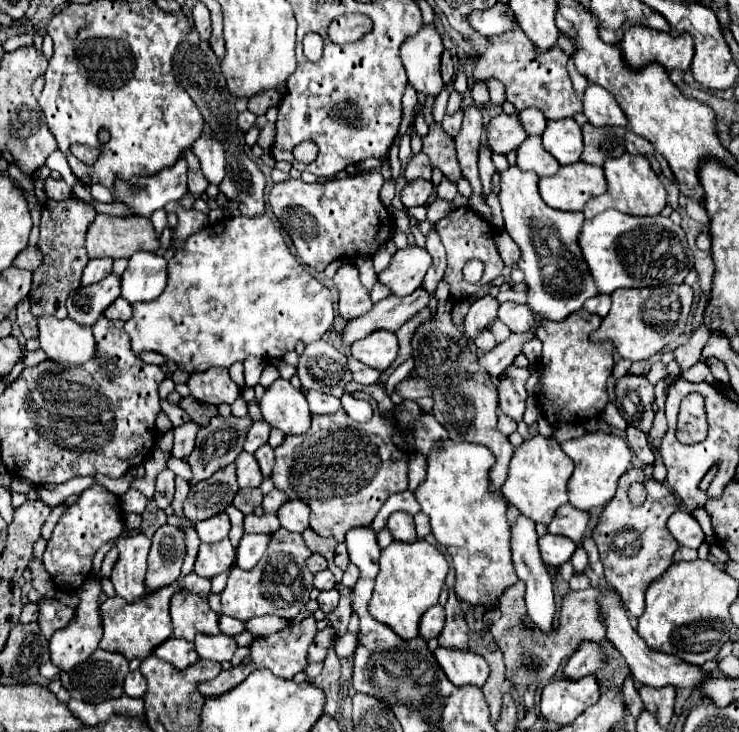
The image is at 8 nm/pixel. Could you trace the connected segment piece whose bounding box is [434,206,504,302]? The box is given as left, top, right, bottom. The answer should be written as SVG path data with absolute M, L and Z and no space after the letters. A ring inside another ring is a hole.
M462 206L462 208L454 208L448 212L446 218L442 218L440 222L434 224L434 230L438 232L444 248L446 248L446 254L448 254L448 268L446 268L446 274L444 274L444 280L448 282L450 286L450 298L454 298L454 302L460 302L460 300L466 300L468 296L472 296L476 290L480 290L482 286L486 286L488 282L492 282L494 278L500 276L504 264L502 264L502 258L496 250L496 244L494 244L494 226L486 220L480 220L478 214L470 208L470 206ZM472 258L478 258L484 262L484 276L478 284L468 284L464 278L462 278L462 268L468 260Z

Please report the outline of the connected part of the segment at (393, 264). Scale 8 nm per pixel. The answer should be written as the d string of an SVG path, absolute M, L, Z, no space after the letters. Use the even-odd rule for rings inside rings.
M408 246L392 256L388 268L378 274L378 282L388 286L394 296L406 296L420 288L430 264L432 258L424 248Z

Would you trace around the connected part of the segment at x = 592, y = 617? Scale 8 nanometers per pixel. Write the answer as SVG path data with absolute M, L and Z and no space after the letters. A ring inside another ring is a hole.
M518 582L510 586L500 600L500 618L490 626L492 638L496 640L498 648L504 654L506 662L506 678L514 686L528 686L532 682L548 684L550 678L556 674L560 668L562 660L568 658L584 640L594 640L600 642L606 636L606 626L600 620L600 604L598 604L598 590L596 588L586 588L578 592L568 592L562 600L562 610L560 610L560 626L554 628L554 636L542 636L538 632L538 626L532 624L526 604L524 604L524 584Z

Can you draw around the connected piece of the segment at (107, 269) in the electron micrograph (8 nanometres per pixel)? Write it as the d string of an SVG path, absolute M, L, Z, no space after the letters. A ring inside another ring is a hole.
M98 258L98 260L90 260L82 272L82 284L94 284L100 282L102 278L106 278L112 272L112 260L106 258Z

